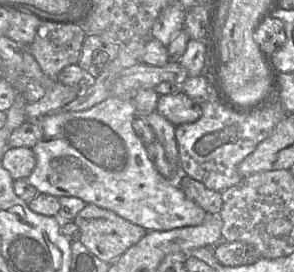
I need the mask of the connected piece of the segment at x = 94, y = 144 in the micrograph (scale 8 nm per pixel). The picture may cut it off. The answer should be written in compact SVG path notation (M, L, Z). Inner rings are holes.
M114 96L85 111L56 111L44 116L40 119L42 139L32 148L36 165L27 182L39 193L77 197L110 210L146 231L202 224L208 214L186 197L176 180L164 178L155 169L133 131L135 117L134 100Z

